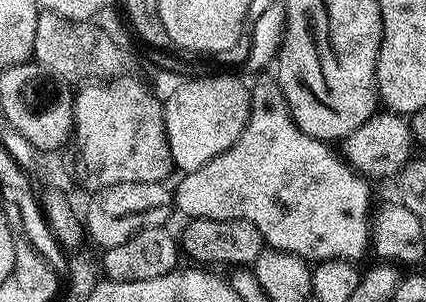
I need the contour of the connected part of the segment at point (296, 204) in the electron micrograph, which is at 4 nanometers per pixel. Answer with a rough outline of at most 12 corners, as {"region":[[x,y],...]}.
{"region":[[278,83],[184,172],[193,220],[248,220],[308,262],[369,248],[368,181],[295,124]]}

